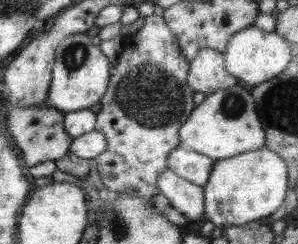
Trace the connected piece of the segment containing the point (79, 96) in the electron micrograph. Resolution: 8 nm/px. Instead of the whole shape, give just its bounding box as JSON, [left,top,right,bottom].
[47,33,112,112]

